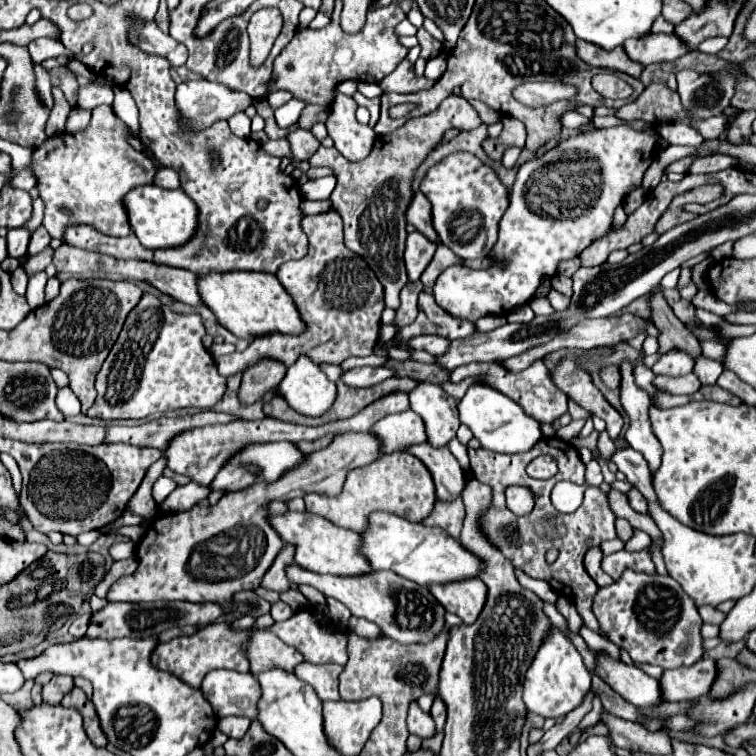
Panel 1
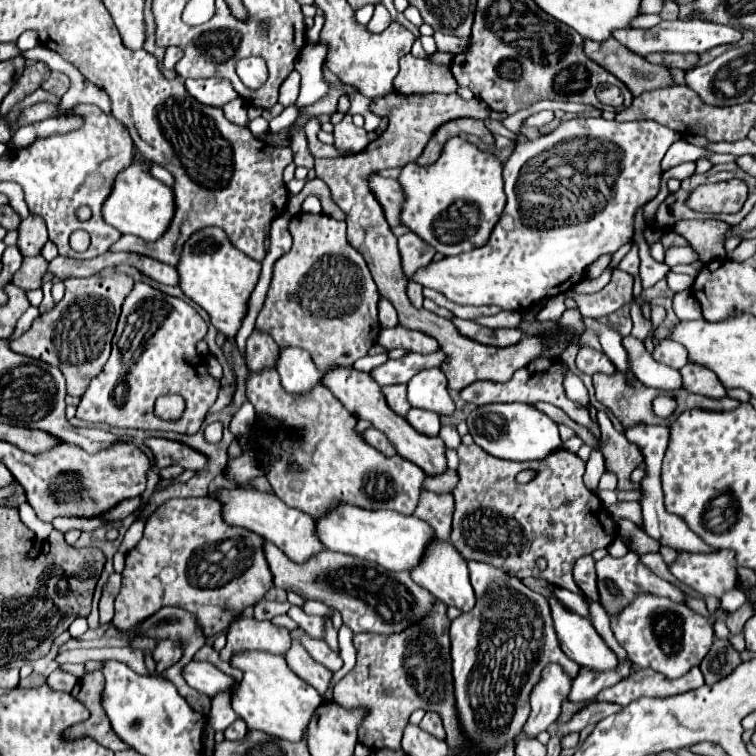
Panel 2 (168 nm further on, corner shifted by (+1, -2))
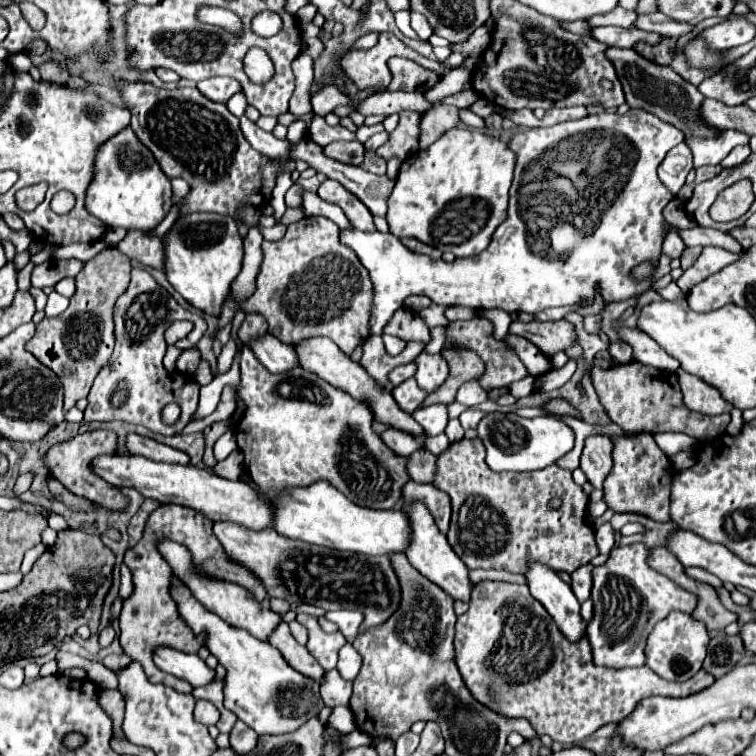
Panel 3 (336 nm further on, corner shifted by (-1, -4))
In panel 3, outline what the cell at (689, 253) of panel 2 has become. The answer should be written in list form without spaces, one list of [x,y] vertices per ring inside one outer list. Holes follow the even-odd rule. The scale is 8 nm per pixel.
[[[669,233],[665,237],[665,245],[661,247],[661,253],[667,255],[667,257],[671,257],[671,259],[679,259],[681,253],[683,253],[683,249],[685,249],[685,243],[681,241],[681,237],[677,233]]]

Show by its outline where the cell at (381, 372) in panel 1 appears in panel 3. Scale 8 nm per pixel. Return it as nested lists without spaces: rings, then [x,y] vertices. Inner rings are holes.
[[[407,363],[407,365],[401,365],[401,367],[395,367],[395,369],[389,373],[389,383],[391,383],[393,387],[397,387],[397,385],[401,385],[405,379],[413,377],[415,371],[417,371],[417,365],[413,365],[413,363]]]

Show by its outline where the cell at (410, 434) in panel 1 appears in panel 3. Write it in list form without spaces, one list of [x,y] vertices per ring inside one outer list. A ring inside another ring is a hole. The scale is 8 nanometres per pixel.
[[[445,405],[419,407],[413,413],[413,419],[427,431],[427,435],[439,435],[447,427],[447,407]]]

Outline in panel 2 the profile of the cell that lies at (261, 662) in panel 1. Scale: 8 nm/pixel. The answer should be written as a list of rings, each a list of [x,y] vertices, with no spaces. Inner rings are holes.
[[[243,615],[233,617],[225,635],[227,645],[219,653],[223,661],[229,661],[229,657],[235,651],[247,651],[247,649],[285,655],[287,645],[291,645],[291,635],[285,627],[277,627],[271,621],[257,621],[255,617],[243,617]]]

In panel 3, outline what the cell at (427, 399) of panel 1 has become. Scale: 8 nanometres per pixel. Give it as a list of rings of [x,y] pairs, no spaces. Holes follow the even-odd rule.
[[[421,353],[417,359],[417,385],[425,393],[433,393],[433,389],[439,389],[445,383],[445,377],[449,377],[449,367],[447,361],[441,355],[427,355]]]

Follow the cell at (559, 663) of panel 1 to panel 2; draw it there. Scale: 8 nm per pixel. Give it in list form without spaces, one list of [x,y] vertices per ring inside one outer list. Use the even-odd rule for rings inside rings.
[[[547,665],[543,669],[539,685],[535,685],[531,693],[531,715],[523,725],[523,733],[527,739],[535,739],[541,731],[545,731],[559,717],[559,707],[563,699],[567,699],[571,691],[571,679],[559,665]]]

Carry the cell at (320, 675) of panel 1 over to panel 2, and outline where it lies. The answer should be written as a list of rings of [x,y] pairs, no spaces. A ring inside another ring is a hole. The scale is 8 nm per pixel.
[[[297,639],[291,641],[291,647],[287,649],[285,659],[287,659],[287,665],[289,665],[303,681],[307,681],[311,687],[315,687],[321,695],[327,691],[333,673],[329,673],[329,671],[327,671],[323,665],[319,665],[311,655],[307,655],[307,649],[305,649]]]

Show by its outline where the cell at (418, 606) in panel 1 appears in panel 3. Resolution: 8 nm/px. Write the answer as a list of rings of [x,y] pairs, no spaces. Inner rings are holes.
[[[215,523],[213,527],[225,553],[253,571],[267,589],[269,597],[281,597],[289,603],[309,603],[325,611],[355,609],[363,613],[359,633],[385,623],[401,603],[401,585],[389,557],[369,557],[345,553],[281,537],[275,529],[261,533],[237,523]]]

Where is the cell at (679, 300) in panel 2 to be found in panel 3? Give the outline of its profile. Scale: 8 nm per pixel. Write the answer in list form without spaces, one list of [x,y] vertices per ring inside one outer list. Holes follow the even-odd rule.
[[[673,281],[673,283],[669,283],[665,289],[661,289],[661,297],[663,297],[663,299],[669,299],[669,301],[671,301],[671,299],[673,299],[673,301],[675,301],[675,299],[681,301],[681,297],[687,297],[687,293],[685,293],[683,289],[679,289],[677,283]]]

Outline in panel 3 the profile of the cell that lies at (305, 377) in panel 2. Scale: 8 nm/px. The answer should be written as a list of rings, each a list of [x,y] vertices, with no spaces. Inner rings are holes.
[[[265,335],[251,343],[255,357],[271,371],[271,373],[287,373],[289,369],[299,365],[299,357],[293,345],[285,345],[277,341],[273,335]]]

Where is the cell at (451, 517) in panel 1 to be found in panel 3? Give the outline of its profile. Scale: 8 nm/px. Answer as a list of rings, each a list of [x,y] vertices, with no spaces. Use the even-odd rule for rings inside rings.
[[[409,481],[403,487],[403,497],[405,497],[403,507],[407,507],[407,505],[411,507],[417,501],[425,503],[427,509],[429,509],[429,513],[435,517],[435,523],[437,523],[439,531],[441,533],[447,533],[449,531],[451,501],[449,501],[449,495],[447,493],[443,493],[441,489],[437,489],[431,483],[415,483],[415,481]]]

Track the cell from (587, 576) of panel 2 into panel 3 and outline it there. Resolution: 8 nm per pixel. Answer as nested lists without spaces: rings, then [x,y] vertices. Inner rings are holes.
[[[587,563],[571,573],[571,589],[573,589],[575,597],[579,599],[579,603],[583,603],[591,597],[591,571],[593,571],[593,565]]]

